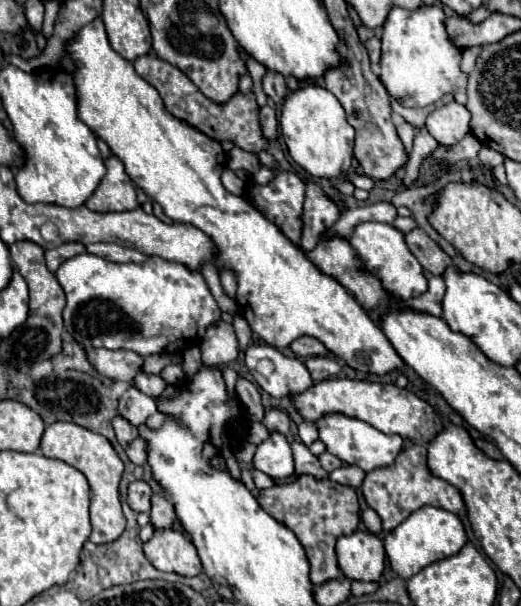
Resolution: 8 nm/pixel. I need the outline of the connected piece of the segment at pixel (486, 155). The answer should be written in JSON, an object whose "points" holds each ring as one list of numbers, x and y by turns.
{"points":[[483,145,481,147,481,151,479,151,479,161,483,163,483,165,491,165,491,167,499,167,499,165,503,165,503,155,501,153,497,153,497,151,493,151,491,147,487,147,487,145]]}

